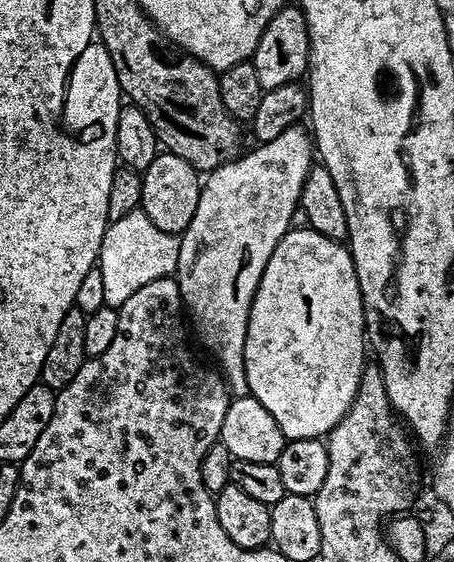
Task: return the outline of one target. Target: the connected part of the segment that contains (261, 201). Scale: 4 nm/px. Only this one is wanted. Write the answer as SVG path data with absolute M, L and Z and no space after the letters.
M301 125L289 127L273 141L257 143L254 151L246 150L231 162L208 172L203 179L195 217L191 217L188 229L179 236L175 278L184 310L191 323L193 318L201 334L202 345L213 354L219 374L233 397L249 394L245 372L245 342L251 305L263 277L263 269L267 269L267 261L271 253L275 253L275 245L290 231L291 213L300 204L304 181L315 165L315 144L310 132L303 128Z

